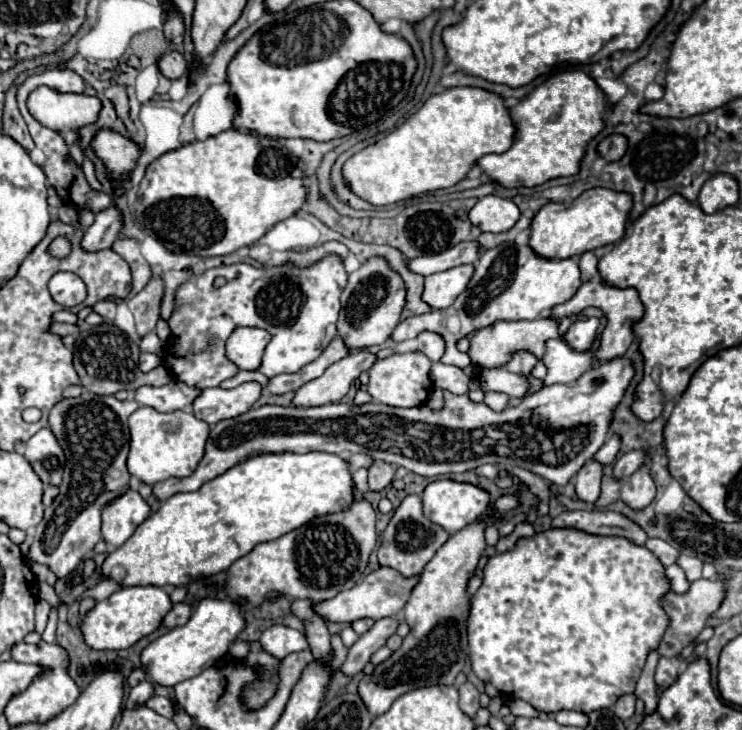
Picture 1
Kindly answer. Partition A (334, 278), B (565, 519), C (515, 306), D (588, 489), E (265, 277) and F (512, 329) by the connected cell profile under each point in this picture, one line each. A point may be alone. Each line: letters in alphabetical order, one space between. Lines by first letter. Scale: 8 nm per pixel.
A E
B
C
D
F

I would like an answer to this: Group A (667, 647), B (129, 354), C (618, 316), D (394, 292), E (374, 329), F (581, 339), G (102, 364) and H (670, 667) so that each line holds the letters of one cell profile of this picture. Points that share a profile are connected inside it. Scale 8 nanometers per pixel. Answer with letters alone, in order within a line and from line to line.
A
B G
C
D E
F
H

